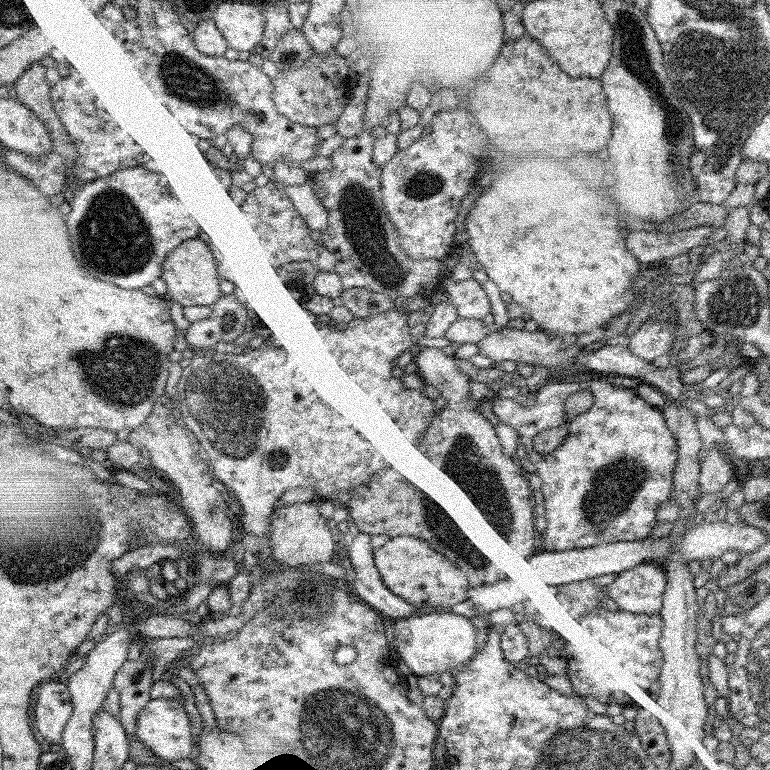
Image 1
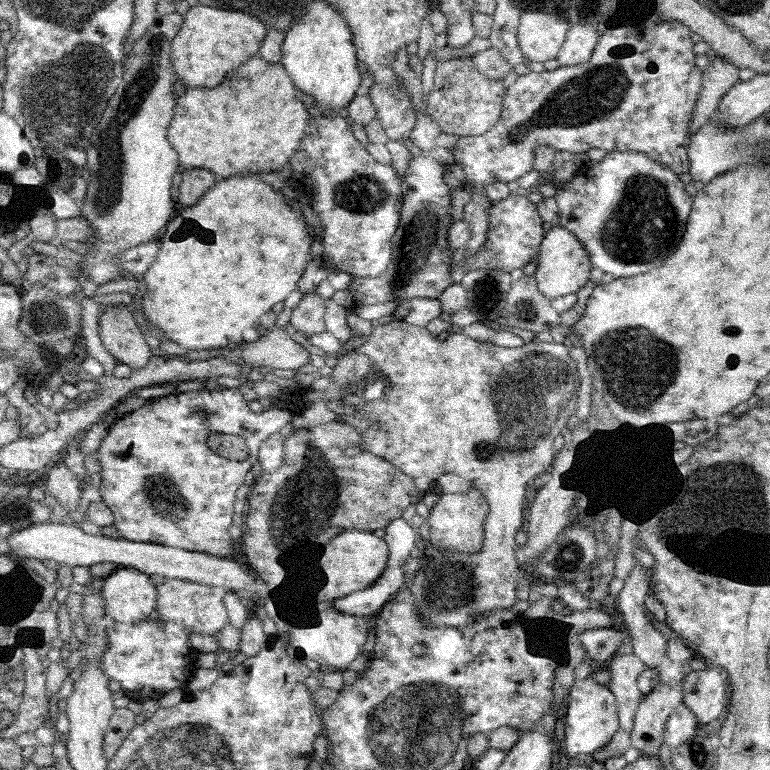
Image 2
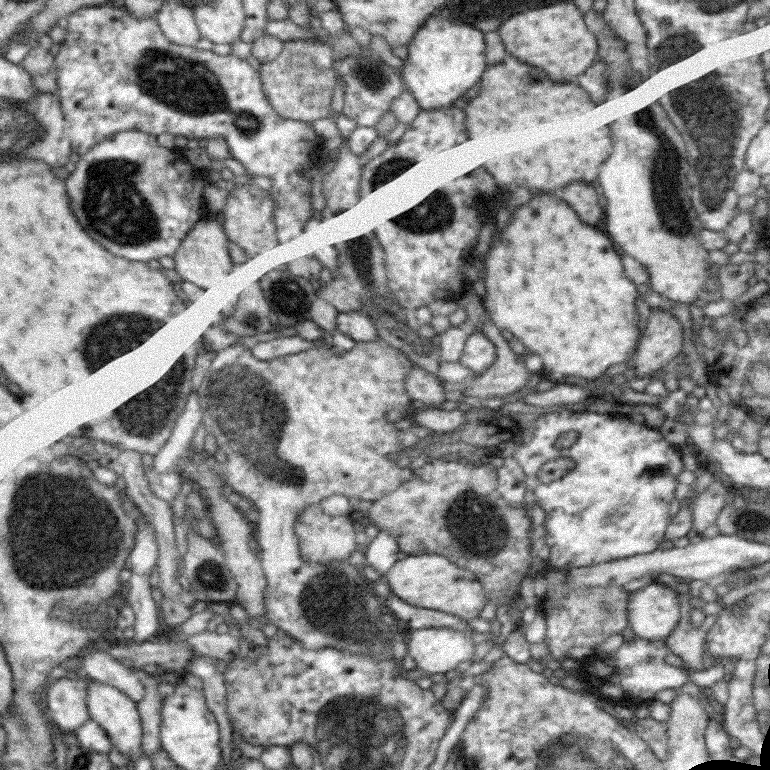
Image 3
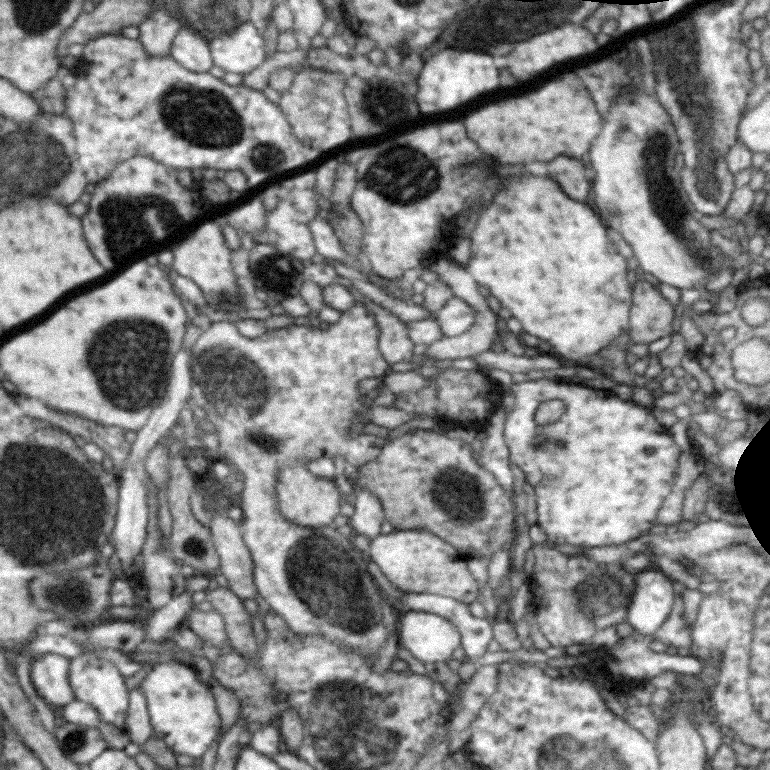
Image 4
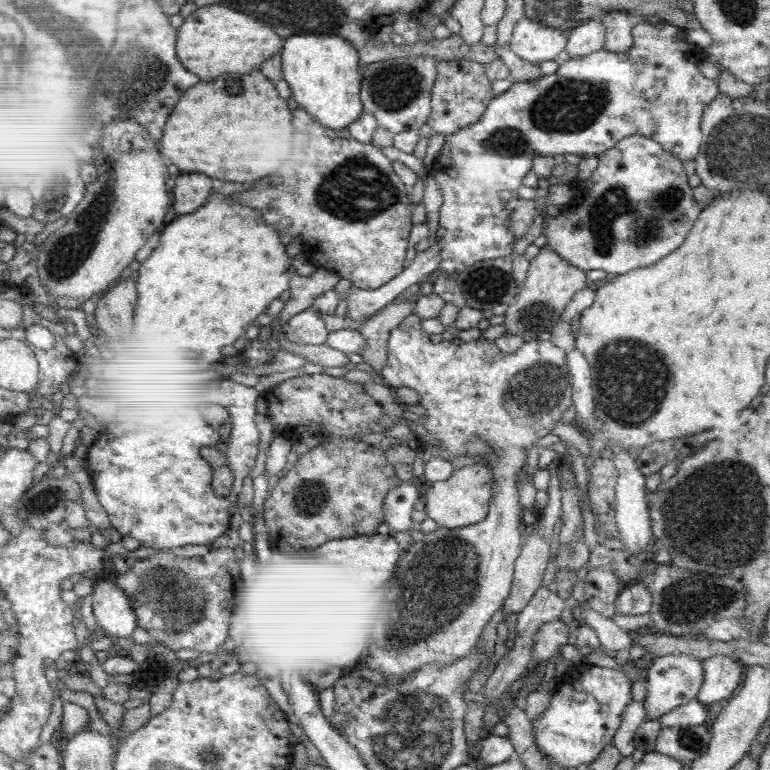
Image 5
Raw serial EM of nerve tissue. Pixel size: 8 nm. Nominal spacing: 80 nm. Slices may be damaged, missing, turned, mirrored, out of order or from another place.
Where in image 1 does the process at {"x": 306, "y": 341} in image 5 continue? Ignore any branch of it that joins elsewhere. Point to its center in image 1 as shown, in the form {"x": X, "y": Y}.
{"x": 468, "y": 301}

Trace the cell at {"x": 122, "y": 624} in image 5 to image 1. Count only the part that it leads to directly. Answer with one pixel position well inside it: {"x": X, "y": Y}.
{"x": 640, "y": 589}

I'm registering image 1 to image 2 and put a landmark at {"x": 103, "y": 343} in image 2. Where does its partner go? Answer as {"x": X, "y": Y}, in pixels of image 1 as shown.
{"x": 680, "y": 331}

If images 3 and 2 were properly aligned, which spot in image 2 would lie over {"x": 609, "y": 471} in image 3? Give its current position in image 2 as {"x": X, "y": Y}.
{"x": 170, "y": 452}

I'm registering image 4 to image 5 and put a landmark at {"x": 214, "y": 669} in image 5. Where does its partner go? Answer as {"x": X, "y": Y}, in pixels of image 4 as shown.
{"x": 554, "y": 667}

